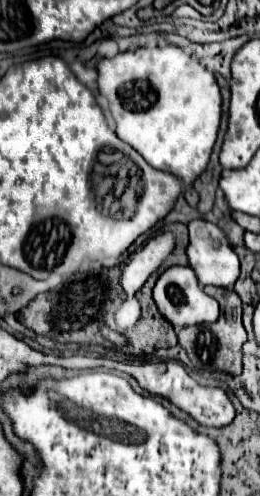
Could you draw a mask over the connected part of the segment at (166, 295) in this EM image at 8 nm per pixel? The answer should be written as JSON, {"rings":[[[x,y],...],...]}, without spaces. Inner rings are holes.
{"rings":[[[189,266],[167,268],[159,276],[159,280],[153,288],[153,300],[155,300],[161,316],[165,316],[165,320],[171,322],[171,326],[175,330],[181,330],[185,326],[195,326],[195,324],[209,324],[219,318],[217,300],[203,292],[203,286],[199,284],[199,280],[195,278],[195,272]]]}

